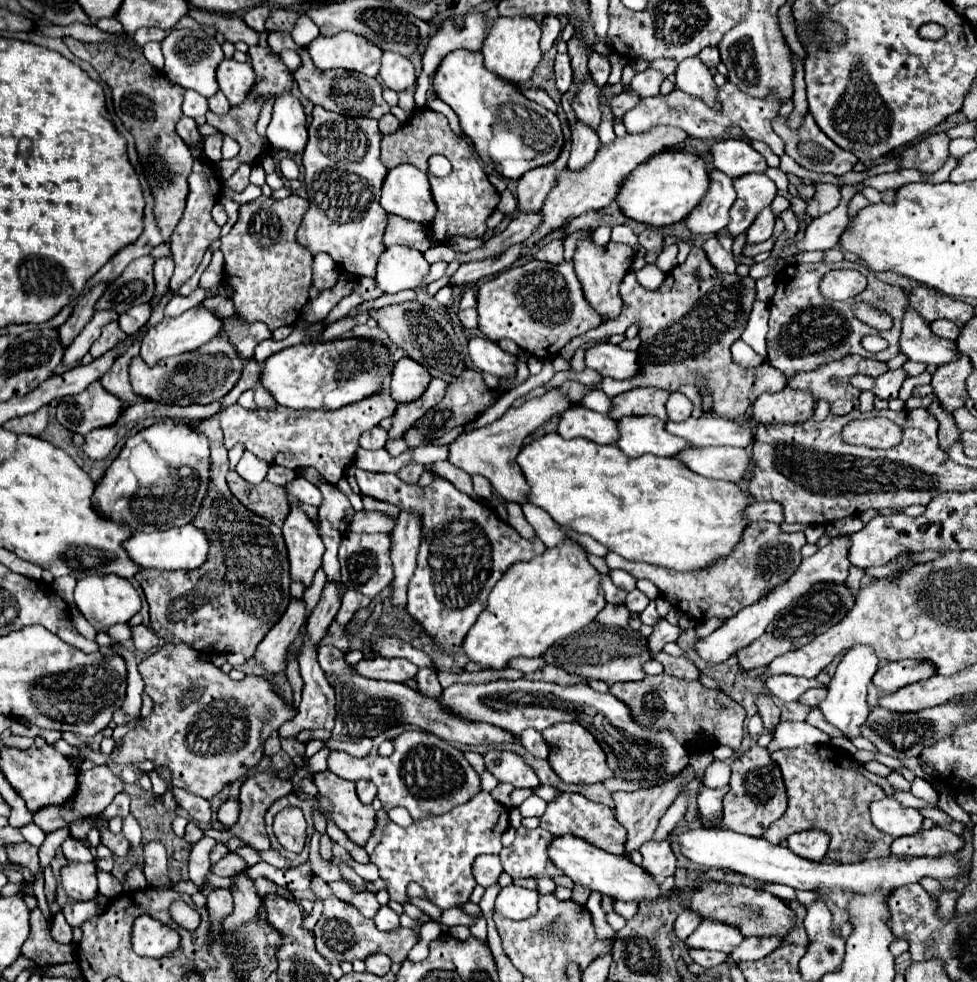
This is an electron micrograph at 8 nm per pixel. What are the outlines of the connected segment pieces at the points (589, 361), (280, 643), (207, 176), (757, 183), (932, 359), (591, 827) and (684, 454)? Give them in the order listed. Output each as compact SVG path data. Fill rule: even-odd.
M610 342L590 346L586 350L584 362L586 362L586 368L592 368L592 370L600 372L602 376L610 376L610 378L618 378L618 380L632 378L638 372L636 352L622 350Z
M290 598L288 610L282 614L280 622L264 636L264 642L260 642L254 658L262 664L262 668L272 674L280 672L284 668L284 658L288 646L300 636L302 626L308 620L308 608L306 602L300 598Z
M196 154L194 158L196 158L194 170L192 170L192 174L190 174L190 178L188 178L190 192L188 192L188 198L186 198L186 208L184 208L184 214L182 214L176 230L174 230L172 236L170 236L170 250L172 250L174 262L176 262L174 276L172 276L172 280L170 280L172 290L178 290L178 288L196 272L196 268L200 266L202 256L204 256L204 252L208 250L210 242L214 242L214 240L220 238L220 226L212 220L210 210L212 210L214 202L220 198L222 184L220 184L220 180L216 178L216 168L214 168L212 162L200 158L198 154Z
M766 174L740 176L734 180L734 188L738 198L730 210L728 232L732 236L738 236L750 228L750 224L756 220L762 208L770 206L778 190Z
M908 308L902 320L900 352L912 362L940 366L956 358L956 344L932 334L930 326L918 316L918 312Z
M562 792L558 800L550 802L546 812L540 818L540 828L548 830L550 834L574 834L606 852L612 854L624 854L624 842L626 842L626 830L620 826L620 822L614 816L614 810L600 804L592 802L582 794L574 792Z
M690 446L688 450L680 450L676 458L700 476L730 482L742 480L750 464L750 456L744 448L728 448L728 446L722 448Z

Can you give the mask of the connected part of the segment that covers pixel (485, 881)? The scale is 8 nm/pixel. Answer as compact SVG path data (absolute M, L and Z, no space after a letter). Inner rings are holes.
M480 856L474 862L474 878L480 886L492 886L502 874L502 864L498 856Z

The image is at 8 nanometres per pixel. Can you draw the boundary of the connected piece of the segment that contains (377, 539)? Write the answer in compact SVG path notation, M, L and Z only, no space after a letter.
M348 534L342 538L340 544L340 570L342 570L342 584L350 590L356 588L368 598L374 598L378 592L382 592L386 586L390 586L394 578L392 560L390 560L390 546L392 538L390 534Z

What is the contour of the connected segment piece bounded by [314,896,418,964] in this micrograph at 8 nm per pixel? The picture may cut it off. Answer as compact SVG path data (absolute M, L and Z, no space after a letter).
M336 896L324 900L324 912L314 926L314 936L316 936L316 950L324 958L328 958L328 960L334 958L334 960L340 960L340 962L344 962L344 960L348 960L348 962L364 960L370 954L382 952L382 954L390 956L392 962L400 964L400 962L406 960L408 952L418 942L418 938L414 936L414 932L410 928L398 928L394 932L376 930L372 920L364 918L354 906L338 900Z

